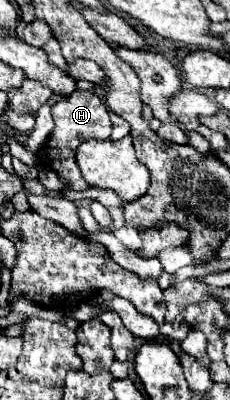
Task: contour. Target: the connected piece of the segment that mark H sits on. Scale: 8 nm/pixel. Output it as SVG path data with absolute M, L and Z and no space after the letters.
M74 91L72 95L56 101L52 105L52 117L54 117L54 129L48 135L44 147L40 149L40 165L46 165L52 169L60 179L66 181L66 189L72 191L84 191L90 189L88 183L84 183L84 177L80 175L80 169L76 167L76 147L88 139L108 139L112 125L110 125L110 111L104 107L104 101L90 93L90 91Z

